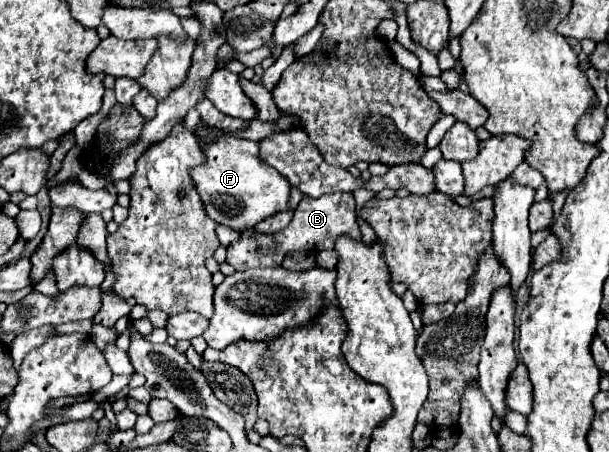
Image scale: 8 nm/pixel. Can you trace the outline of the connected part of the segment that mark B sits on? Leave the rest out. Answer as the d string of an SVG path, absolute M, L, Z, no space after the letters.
M334 192L325 194L320 198L304 196L294 212L292 222L278 234L256 234L254 230L242 232L242 238L228 246L226 262L232 264L238 272L248 268L278 268L288 252L320 252L332 250L336 238L340 234L350 234L352 238L360 236L356 224L356 203L350 192Z

